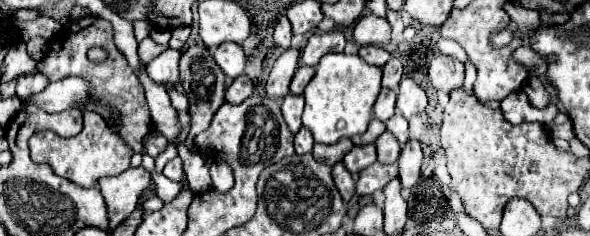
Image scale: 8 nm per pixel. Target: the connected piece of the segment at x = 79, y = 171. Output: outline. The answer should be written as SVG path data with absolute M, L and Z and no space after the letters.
M84 113L84 129L70 139L62 139L52 131L40 131L30 139L30 155L36 163L46 163L52 167L54 173L60 177L80 185L80 187L92 187L102 177L120 175L130 167L130 157L134 151L130 145L114 133L106 121L98 113Z

